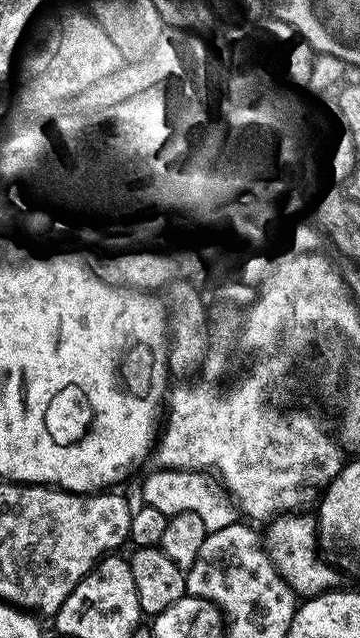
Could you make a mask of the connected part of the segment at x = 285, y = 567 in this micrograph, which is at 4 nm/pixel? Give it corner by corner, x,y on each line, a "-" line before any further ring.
291,513
280,515
269,520
267,531
264,531
264,546
267,552
274,558
274,563
278,571
288,581
288,585
293,589
295,595
299,597
309,597
311,595
322,595
325,591
333,591
339,586
338,571
334,567
326,564
326,559
322,556
322,551
318,548
320,544
320,532
318,524
313,514
310,513

